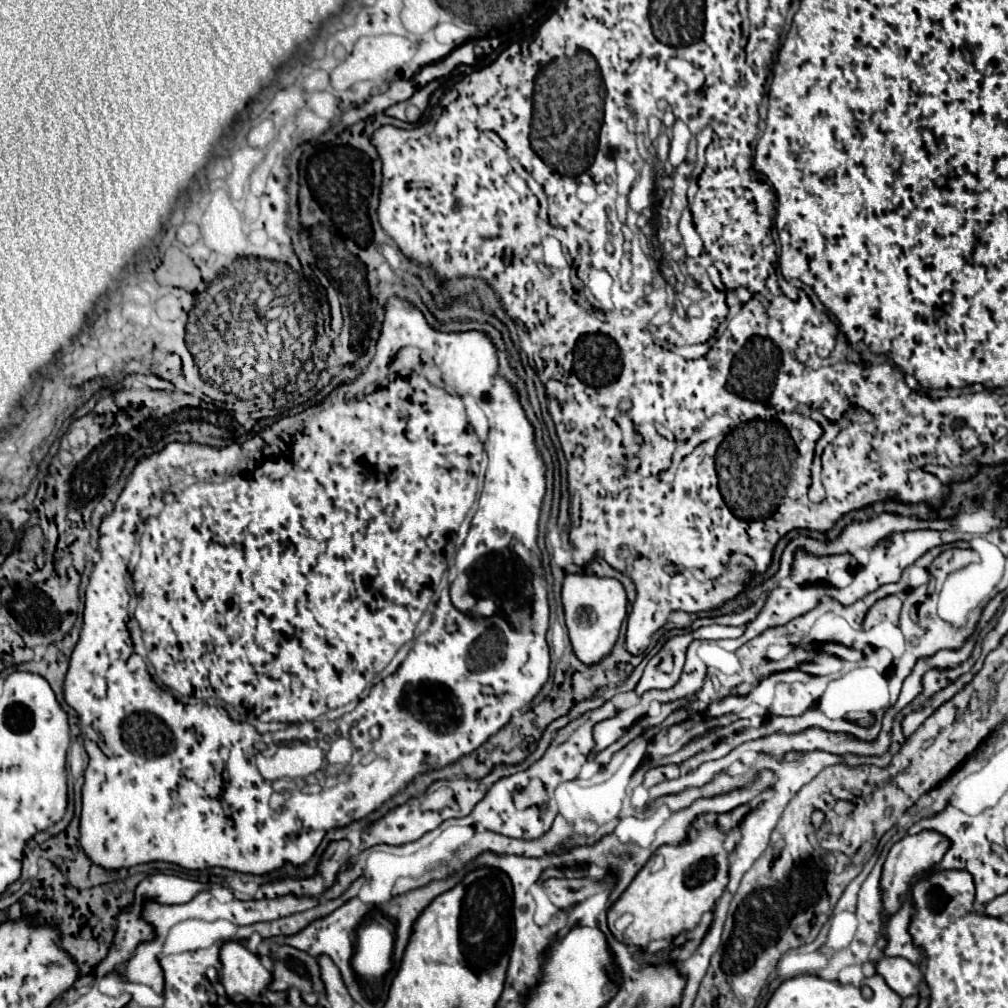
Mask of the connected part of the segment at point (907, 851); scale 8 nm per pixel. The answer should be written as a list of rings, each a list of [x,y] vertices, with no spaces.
[[[933,832],[905,836],[897,844],[893,844],[893,848],[889,850],[889,856],[887,856],[885,864],[883,864],[883,874],[881,874],[881,882],[879,882],[879,886],[883,890],[883,894],[881,894],[881,926],[883,928],[889,922],[889,918],[907,900],[911,878],[915,878],[917,874],[929,870],[933,864],[941,862],[941,854],[945,854],[945,838],[941,838],[941,834],[933,834]]]

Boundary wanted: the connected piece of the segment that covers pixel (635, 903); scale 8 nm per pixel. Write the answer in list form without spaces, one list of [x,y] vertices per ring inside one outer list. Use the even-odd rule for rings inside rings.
[[[703,828],[695,840],[677,846],[661,846],[653,858],[637,872],[629,888],[609,908],[609,912],[631,912],[633,922],[623,932],[623,942],[635,948],[647,948],[651,940],[673,940],[691,932],[701,916],[711,910],[725,890],[727,882],[727,852],[723,850],[725,834],[719,828]]]

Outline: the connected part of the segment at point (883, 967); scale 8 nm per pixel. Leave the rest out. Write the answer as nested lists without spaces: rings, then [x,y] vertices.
[[[881,958],[877,962],[877,972],[889,982],[889,988],[895,990],[901,998],[909,998],[919,994],[919,986],[923,984],[923,972],[917,964],[907,958]]]

